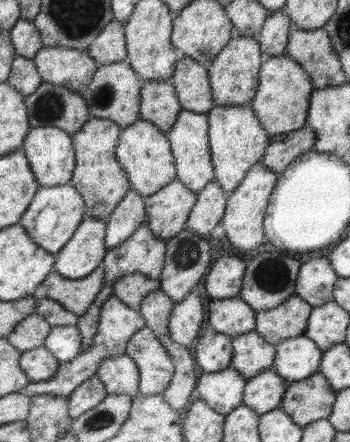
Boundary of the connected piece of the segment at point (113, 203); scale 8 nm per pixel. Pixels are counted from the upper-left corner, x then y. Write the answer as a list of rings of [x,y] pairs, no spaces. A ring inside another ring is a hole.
[[[92,116],[82,130],[73,135],[77,167],[69,183],[85,197],[87,217],[107,221],[132,188],[128,172],[122,168],[117,159],[117,146],[121,132],[121,125],[117,122]]]

